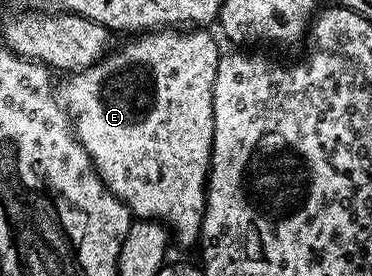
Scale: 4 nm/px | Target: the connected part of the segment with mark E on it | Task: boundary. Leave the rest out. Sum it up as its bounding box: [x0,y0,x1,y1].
[60,27,220,245]

